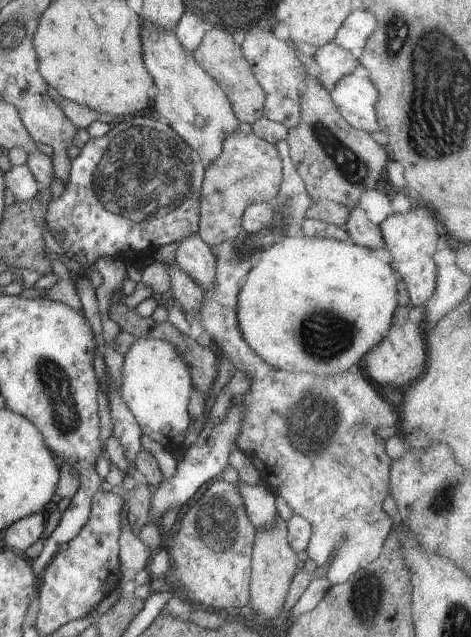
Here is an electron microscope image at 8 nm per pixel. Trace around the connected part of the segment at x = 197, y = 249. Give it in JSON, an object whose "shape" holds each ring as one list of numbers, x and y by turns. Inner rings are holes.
{"shape":[[198,233,178,241,176,263,203,292,210,292,216,282,216,257,211,246]]}

